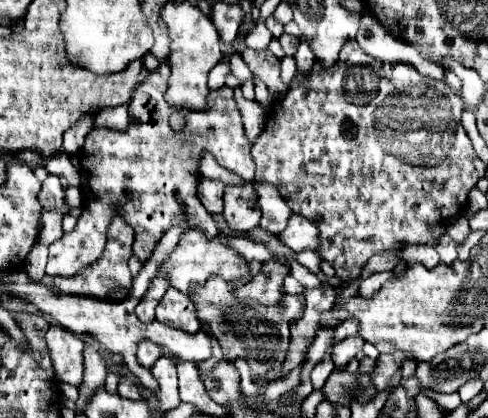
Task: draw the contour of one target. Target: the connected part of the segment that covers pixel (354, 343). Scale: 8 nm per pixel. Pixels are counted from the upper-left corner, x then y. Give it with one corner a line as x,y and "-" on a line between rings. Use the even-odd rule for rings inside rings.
347,337
341,343
335,343
335,347
333,347
335,367
343,369
355,357
355,353
361,351
361,347
363,347
363,339
359,339
359,337

